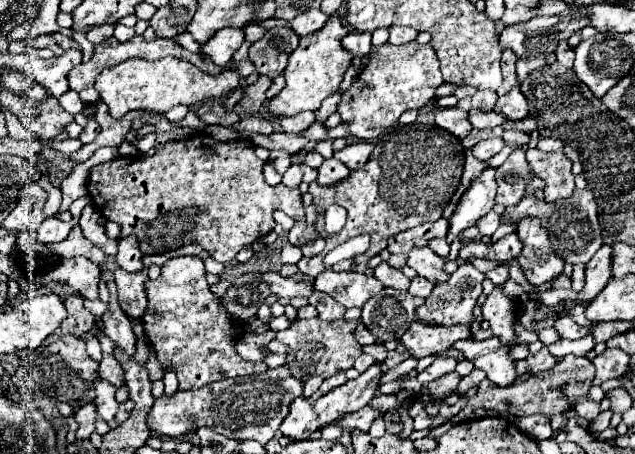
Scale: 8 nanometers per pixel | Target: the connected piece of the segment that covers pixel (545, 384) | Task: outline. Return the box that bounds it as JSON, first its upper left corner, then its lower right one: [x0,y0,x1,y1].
[427,354,595,438]

